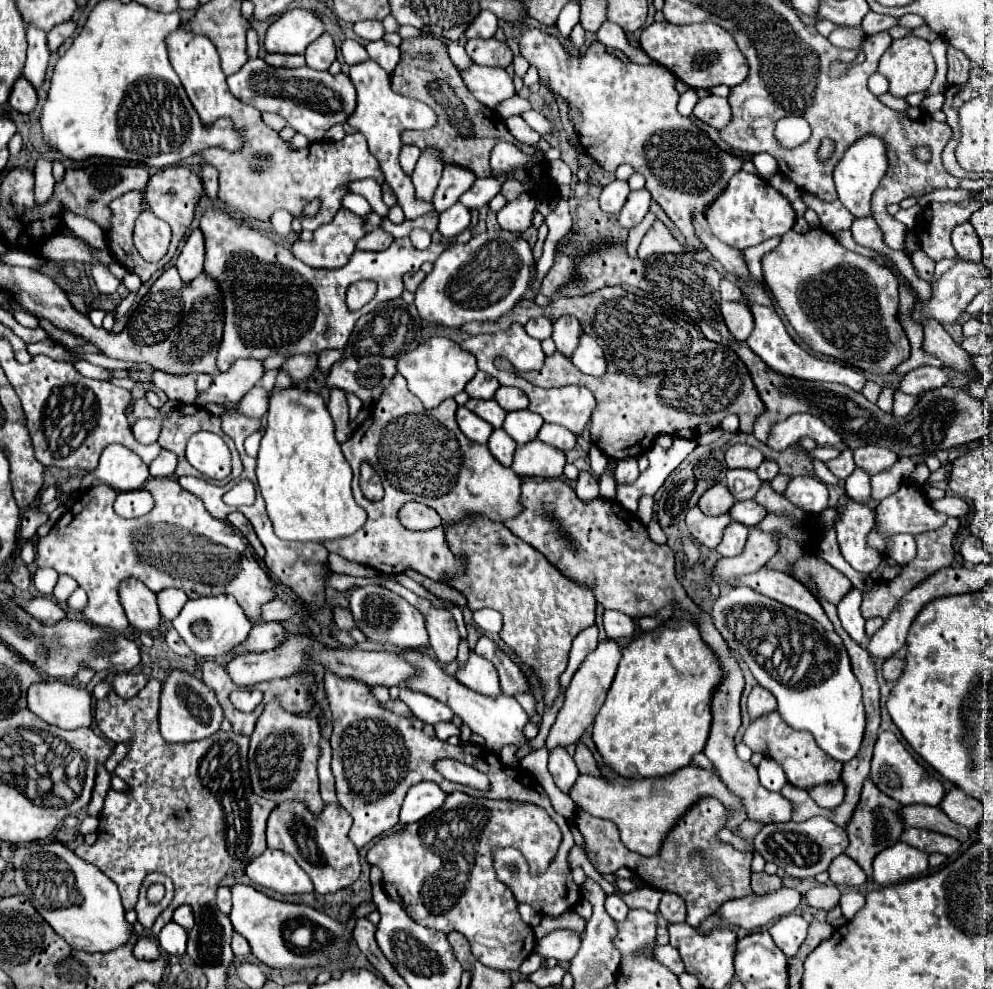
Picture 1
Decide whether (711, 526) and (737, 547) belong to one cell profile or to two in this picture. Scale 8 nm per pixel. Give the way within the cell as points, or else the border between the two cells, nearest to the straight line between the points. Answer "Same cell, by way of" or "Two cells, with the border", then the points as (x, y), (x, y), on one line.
Two cells, with the border (717, 550), (718, 545), (720, 545), (720, 543), (722, 542), (722, 537), (725, 533), (726, 527), (728, 527), (728, 525), (733, 520)

